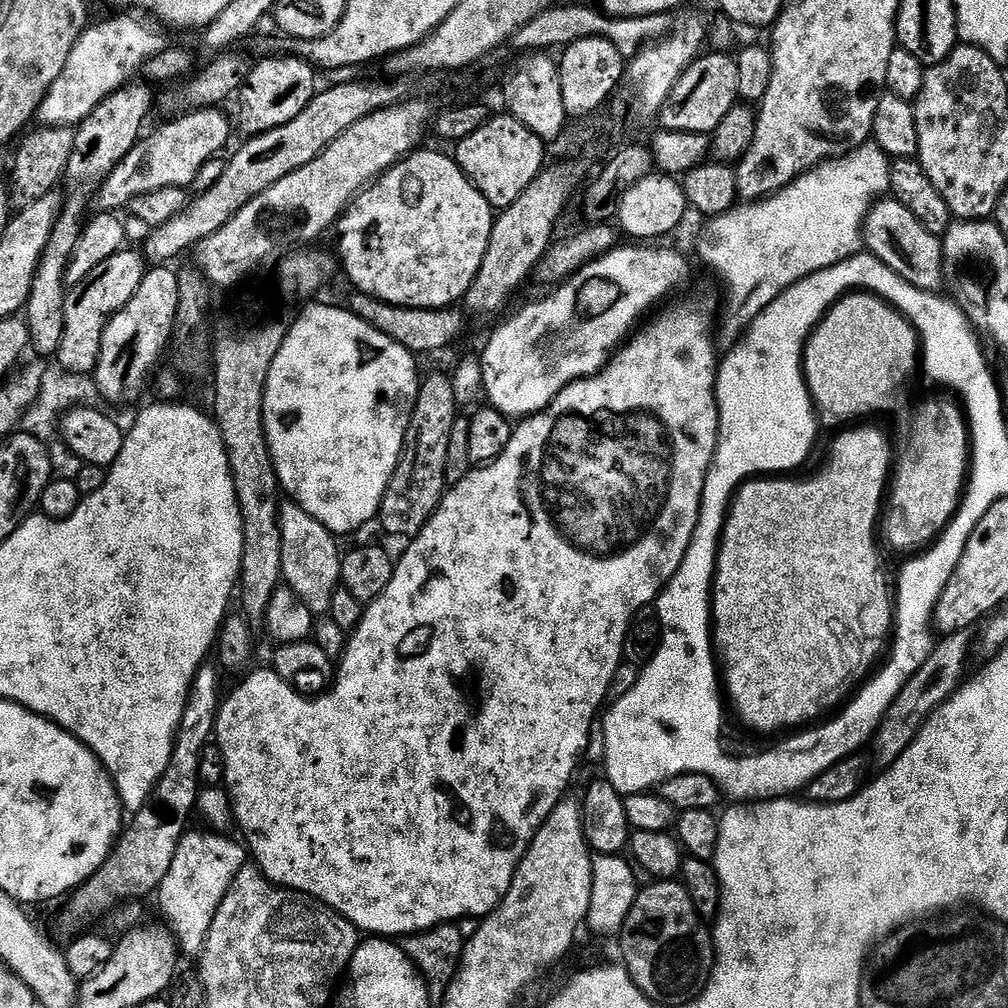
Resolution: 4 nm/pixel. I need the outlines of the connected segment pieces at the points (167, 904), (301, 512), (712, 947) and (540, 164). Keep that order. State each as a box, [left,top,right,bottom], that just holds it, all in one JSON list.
[[156,830,250,958],[280,502,344,614],[619,878,718,1006],[454,114,546,210]]

